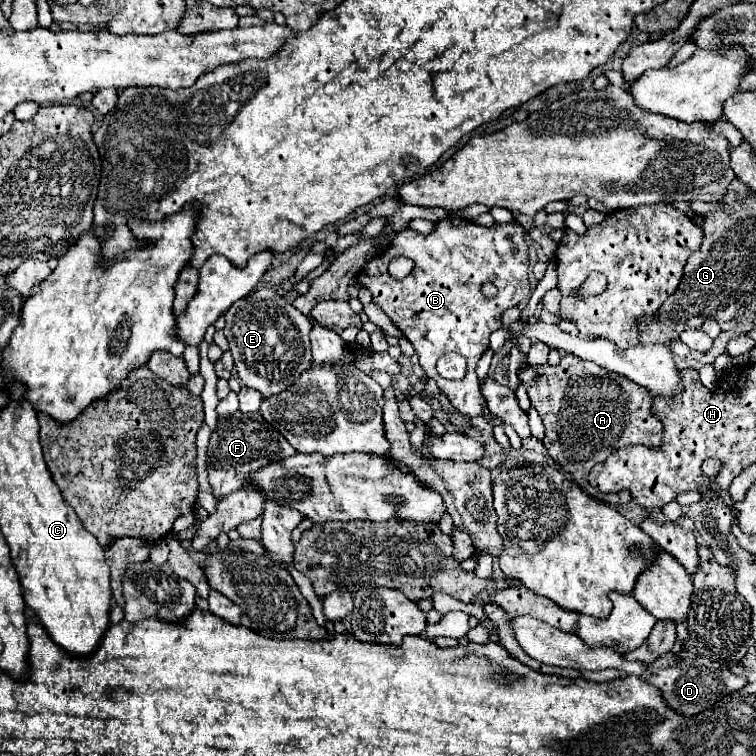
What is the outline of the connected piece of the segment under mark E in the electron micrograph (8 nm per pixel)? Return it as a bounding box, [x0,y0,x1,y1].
[223,288,313,398]

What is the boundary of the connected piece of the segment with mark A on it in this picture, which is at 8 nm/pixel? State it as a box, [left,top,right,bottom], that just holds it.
[519,354,663,505]

